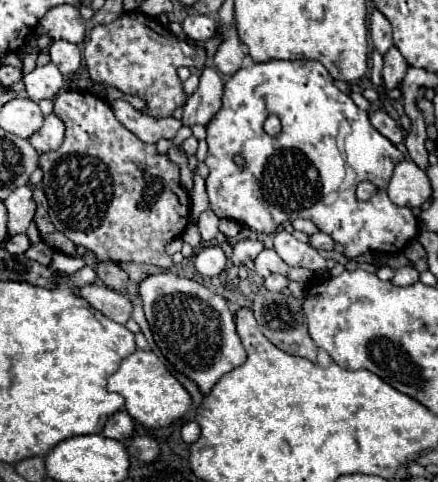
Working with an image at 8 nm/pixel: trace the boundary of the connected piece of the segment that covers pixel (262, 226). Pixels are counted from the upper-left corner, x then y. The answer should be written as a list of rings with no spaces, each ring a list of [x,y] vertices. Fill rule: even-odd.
[[[269,60],[269,62],[253,64],[251,68],[245,68],[245,70],[235,72],[235,74],[225,82],[225,90],[223,90],[221,102],[223,102],[223,104],[221,104],[219,112],[215,114],[215,118],[211,118],[211,122],[209,122],[209,126],[207,126],[209,152],[207,152],[207,160],[205,160],[205,164],[209,166],[207,194],[209,194],[211,210],[213,210],[219,218],[235,220],[235,222],[239,222],[241,226],[247,226],[249,230],[255,230],[255,232],[259,232],[259,234],[271,234],[271,232],[275,232],[281,222],[295,220],[295,218],[307,218],[307,220],[315,222],[315,226],[317,226],[321,232],[329,234],[335,242],[343,244],[343,246],[345,246],[343,254],[345,254],[345,258],[349,258],[349,260],[355,260],[357,256],[367,254],[367,252],[395,254],[397,250],[403,250],[403,248],[405,248],[407,240],[413,240],[413,238],[417,236],[419,224],[417,224],[417,218],[413,216],[413,212],[411,212],[409,208],[399,208],[399,206],[395,206],[395,204],[387,198],[387,192],[385,192],[385,186],[387,186],[387,182],[389,182],[389,178],[391,178],[391,174],[393,174],[393,168],[395,168],[395,164],[401,160],[399,148],[393,146],[385,136],[381,136],[381,134],[371,126],[367,112],[365,112],[365,110],[359,110],[359,108],[355,106],[355,102],[333,84],[333,78],[329,76],[327,68],[325,68],[321,62],[317,62],[317,60]],[[269,114],[277,114],[279,120],[281,120],[281,134],[279,134],[279,136],[269,136],[269,134],[263,130],[263,122],[265,122],[265,118],[267,118]],[[343,120],[349,122],[351,132],[349,132],[349,134],[343,138],[343,142],[337,146],[339,126],[341,126]],[[235,154],[243,154],[243,156],[245,156],[245,162],[247,162],[245,168],[239,168],[239,166],[233,162],[233,156],[235,156]],[[363,180],[369,180],[369,182],[373,182],[373,184],[379,188],[379,192],[377,192],[375,196],[371,196],[367,202],[361,202],[361,200],[357,200],[357,196],[355,196],[355,188],[357,188],[357,184],[363,182]]]

